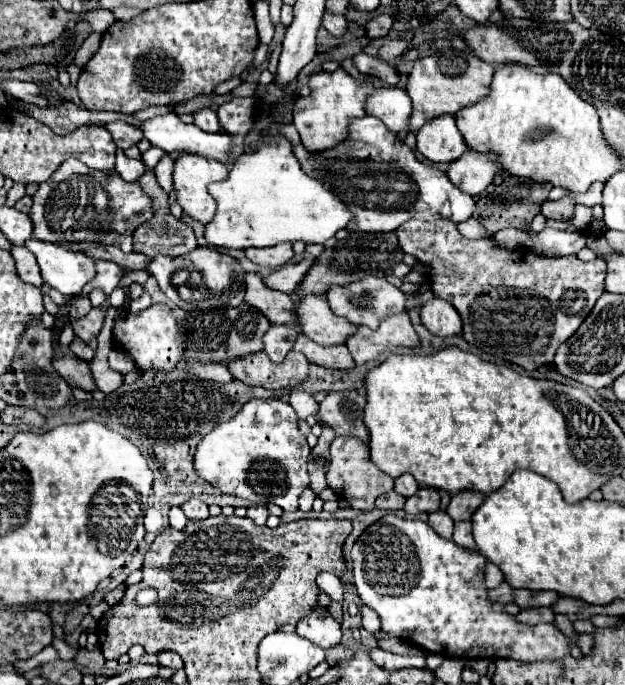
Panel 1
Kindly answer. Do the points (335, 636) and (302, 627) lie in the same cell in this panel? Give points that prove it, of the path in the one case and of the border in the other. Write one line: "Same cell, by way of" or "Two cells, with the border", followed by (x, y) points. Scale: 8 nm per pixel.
Same cell, by way of (311, 632)

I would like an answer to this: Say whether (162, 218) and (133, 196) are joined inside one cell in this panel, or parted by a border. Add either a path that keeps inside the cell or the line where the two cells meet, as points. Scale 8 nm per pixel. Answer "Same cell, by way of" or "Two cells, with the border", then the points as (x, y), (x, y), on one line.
Two cells, with the border (132, 235), (141, 224), (146, 224), (153, 215), (151, 199), (137, 183)

